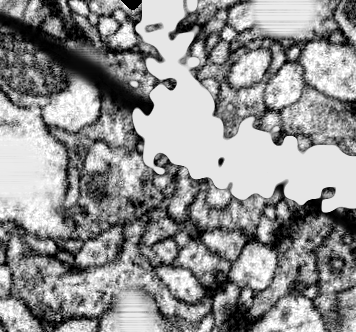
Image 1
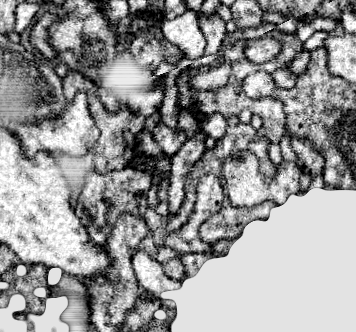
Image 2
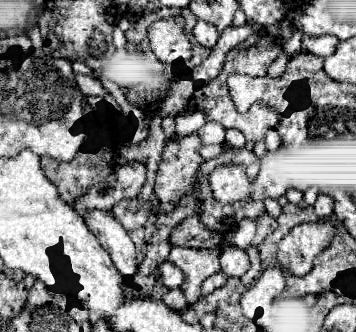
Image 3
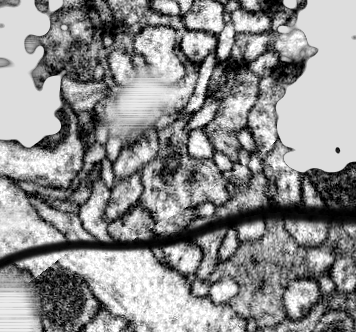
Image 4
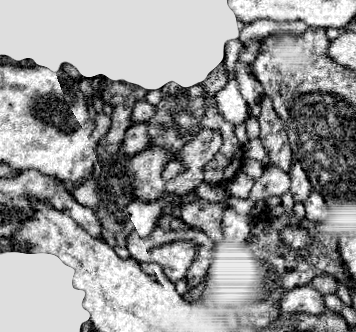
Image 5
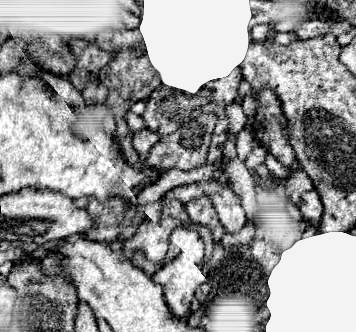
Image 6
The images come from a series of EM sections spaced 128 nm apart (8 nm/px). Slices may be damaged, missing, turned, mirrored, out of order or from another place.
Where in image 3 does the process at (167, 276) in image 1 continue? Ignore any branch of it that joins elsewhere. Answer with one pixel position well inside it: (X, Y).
(111, 235)

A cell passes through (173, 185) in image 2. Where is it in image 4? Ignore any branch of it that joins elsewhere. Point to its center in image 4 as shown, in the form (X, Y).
(166, 182)

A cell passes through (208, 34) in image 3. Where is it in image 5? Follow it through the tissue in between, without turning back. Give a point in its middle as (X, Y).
(318, 6)

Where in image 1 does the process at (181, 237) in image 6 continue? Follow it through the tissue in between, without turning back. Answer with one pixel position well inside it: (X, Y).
(167, 250)

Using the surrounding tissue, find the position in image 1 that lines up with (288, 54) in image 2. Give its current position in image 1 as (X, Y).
(271, 73)

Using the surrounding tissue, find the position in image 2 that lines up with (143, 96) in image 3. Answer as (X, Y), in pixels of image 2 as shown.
(154, 92)

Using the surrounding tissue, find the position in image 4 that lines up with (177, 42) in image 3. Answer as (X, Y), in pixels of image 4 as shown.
(163, 62)

